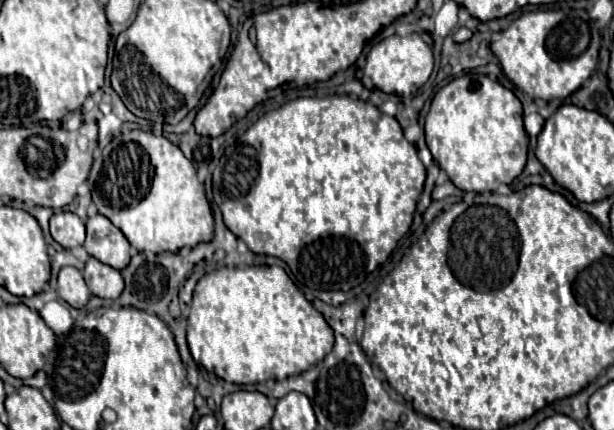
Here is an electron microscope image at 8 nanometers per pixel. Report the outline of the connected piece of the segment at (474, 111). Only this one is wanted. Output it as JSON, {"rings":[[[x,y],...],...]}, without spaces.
{"rings":[[[462,75],[442,87],[432,99],[424,129],[426,145],[434,161],[462,191],[496,191],[502,183],[510,185],[526,167],[528,135],[522,125],[522,104],[510,89],[488,79],[486,75]]]}

